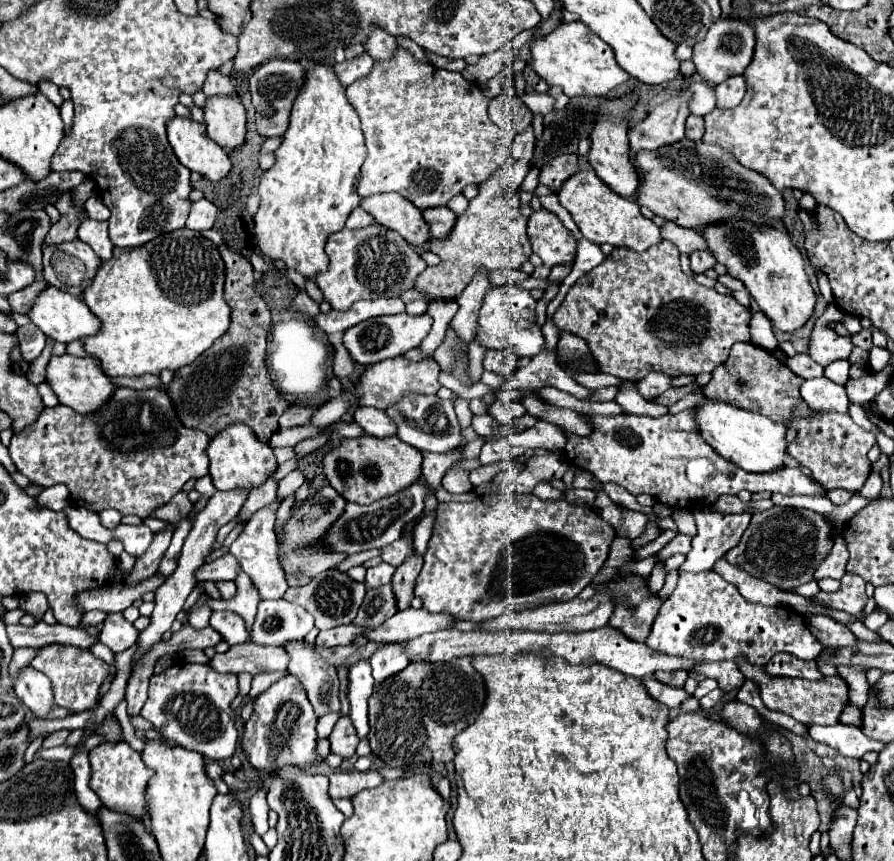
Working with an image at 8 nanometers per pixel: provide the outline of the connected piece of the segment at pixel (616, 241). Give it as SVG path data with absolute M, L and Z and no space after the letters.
M578 171L576 175L572 175L562 185L558 199L560 205L572 215L580 233L596 245L610 243L614 247L628 247L642 253L656 241L662 241L660 227L656 227L650 219L642 217L638 203L612 193L612 189L606 187L594 171Z

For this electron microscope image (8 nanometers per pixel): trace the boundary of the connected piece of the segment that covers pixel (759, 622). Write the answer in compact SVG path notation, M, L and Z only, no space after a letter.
M716 571L680 573L678 587L666 599L652 625L646 645L660 653L684 655L700 661L696 671L702 677L718 681L724 693L738 689L744 683L736 659L744 655L752 665L766 665L776 653L790 653L800 659L812 659L822 651L822 645L810 633L802 615L786 607L766 607L746 601L738 589L724 581Z

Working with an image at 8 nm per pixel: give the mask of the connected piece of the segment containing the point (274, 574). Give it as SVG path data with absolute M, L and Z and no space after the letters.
M274 501L274 505L260 509L256 513L256 517L252 517L252 521L248 521L246 531L230 545L230 555L234 555L238 561L242 561L244 571L250 571L248 575L258 585L262 599L280 599L284 595L284 591L288 589L288 583L284 579L284 571L278 561L278 549L276 549L278 547L276 533L274 533L276 509L278 509L276 501Z

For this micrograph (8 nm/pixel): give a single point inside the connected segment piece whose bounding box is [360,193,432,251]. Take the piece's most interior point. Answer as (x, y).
(391, 210)

